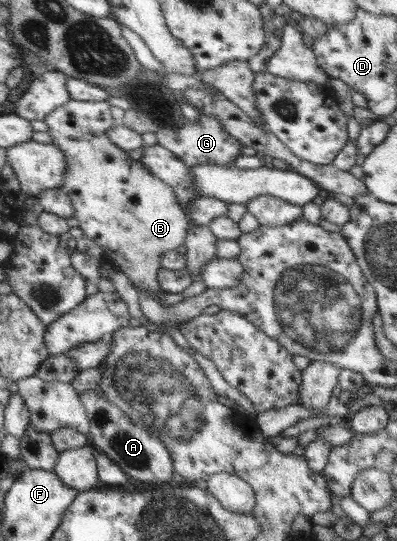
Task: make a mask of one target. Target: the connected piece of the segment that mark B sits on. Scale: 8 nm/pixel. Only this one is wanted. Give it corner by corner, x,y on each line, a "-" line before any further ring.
71,99
69,104
55,110
45,121
49,125
48,133
53,137
53,144
63,148
68,155
70,168
65,185
61,188
74,201
74,217
80,222
80,227
102,247
103,255
126,273
140,293
149,292
153,298
159,298
159,294
165,291
160,277
164,268
163,256
186,245
193,224
175,188
157,177
141,159
132,159
129,151
119,147
110,138
110,129
119,123
113,117
111,103

